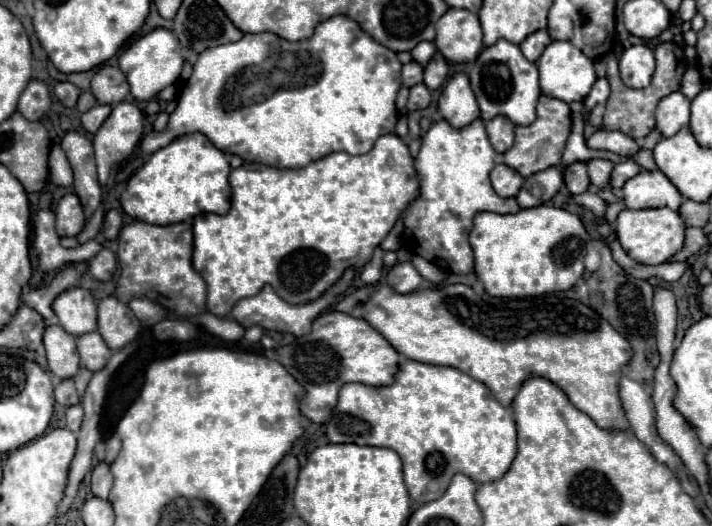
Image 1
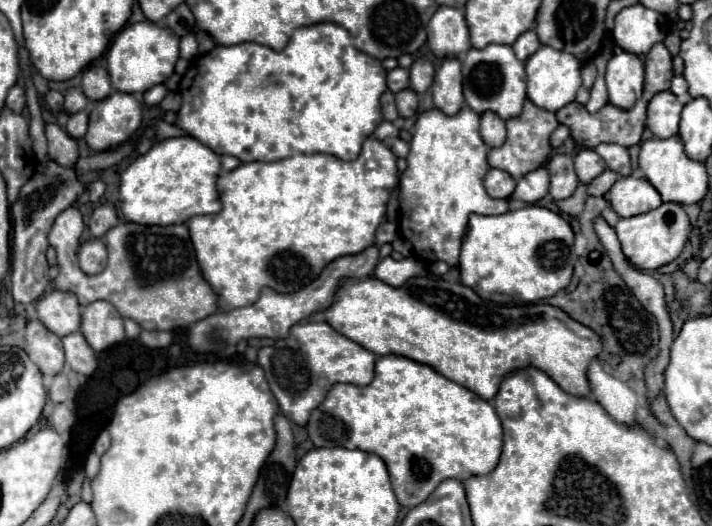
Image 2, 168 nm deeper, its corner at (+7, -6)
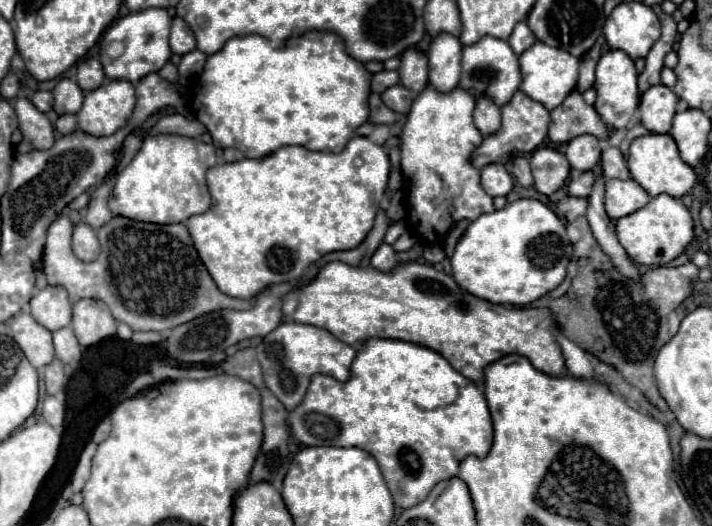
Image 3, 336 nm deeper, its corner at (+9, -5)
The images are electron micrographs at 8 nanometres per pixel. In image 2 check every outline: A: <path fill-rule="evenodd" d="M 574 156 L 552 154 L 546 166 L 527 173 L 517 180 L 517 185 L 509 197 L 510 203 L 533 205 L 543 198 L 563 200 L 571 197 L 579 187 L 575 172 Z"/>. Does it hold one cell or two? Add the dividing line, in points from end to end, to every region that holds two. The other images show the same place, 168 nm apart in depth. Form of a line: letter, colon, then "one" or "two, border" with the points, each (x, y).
A: two, border (546, 166), (549, 175), (548, 196)

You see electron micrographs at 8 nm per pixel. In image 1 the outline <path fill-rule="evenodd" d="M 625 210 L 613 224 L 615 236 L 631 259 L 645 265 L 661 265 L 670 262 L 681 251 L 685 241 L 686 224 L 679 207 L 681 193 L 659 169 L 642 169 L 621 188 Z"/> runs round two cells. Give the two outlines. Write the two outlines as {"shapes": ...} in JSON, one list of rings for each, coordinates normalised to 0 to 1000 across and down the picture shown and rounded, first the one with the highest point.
{"shapes":[[[[902,321],[872,361],[872,380],[886,399],[940,394],[951,401],[959,384],[956,367],[926,321]]],[[[940,394],[872,401],[861,426],[864,449],[886,492],[906,504],[941,498],[956,477],[962,458],[963,426],[955,401]]]]}

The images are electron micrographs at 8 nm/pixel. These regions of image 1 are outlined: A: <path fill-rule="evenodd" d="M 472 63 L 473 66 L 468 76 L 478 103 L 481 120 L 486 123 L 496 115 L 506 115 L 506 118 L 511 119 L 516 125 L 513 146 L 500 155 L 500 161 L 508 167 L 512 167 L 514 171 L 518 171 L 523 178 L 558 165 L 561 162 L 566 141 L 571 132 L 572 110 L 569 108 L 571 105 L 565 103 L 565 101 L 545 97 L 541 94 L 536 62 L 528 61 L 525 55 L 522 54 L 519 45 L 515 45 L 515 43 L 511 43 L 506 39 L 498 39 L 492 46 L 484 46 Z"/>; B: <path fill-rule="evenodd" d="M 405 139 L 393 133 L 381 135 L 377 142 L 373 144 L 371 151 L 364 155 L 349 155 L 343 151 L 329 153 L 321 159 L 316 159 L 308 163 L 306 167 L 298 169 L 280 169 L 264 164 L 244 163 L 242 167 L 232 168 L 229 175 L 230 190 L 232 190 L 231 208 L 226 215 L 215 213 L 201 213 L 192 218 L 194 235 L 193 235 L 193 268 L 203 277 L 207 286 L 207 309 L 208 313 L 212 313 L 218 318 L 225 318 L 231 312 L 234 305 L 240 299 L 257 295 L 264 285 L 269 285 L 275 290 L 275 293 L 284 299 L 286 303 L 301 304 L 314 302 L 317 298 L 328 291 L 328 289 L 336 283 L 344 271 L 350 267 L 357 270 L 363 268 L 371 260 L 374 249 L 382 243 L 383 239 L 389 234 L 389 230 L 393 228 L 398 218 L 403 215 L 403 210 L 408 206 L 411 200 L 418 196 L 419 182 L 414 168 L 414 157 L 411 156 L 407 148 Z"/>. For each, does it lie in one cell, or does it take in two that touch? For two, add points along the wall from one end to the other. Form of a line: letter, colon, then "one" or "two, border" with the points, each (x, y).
A: two, border (541, 94), (535, 105), (535, 118), (528, 124), (518, 124), (516, 126)
B: one

